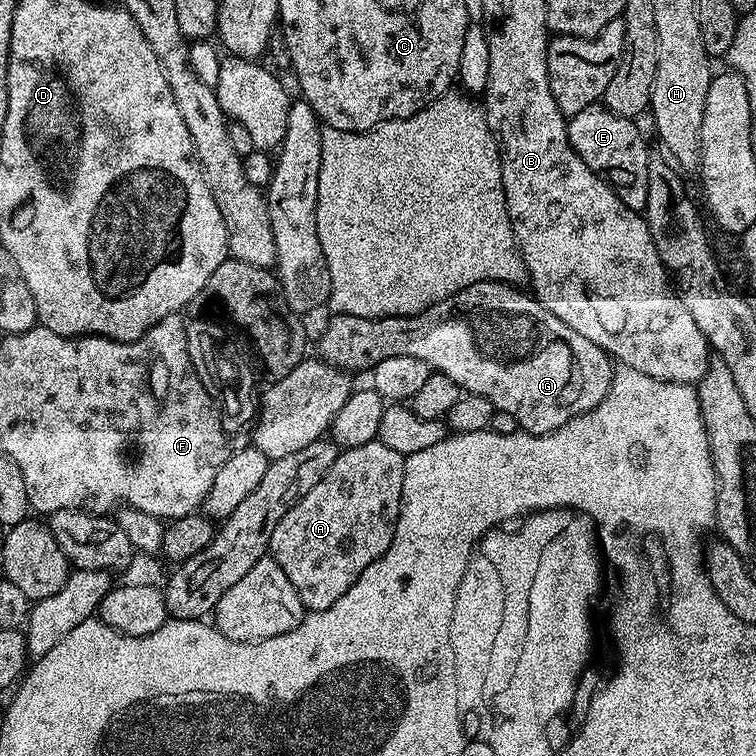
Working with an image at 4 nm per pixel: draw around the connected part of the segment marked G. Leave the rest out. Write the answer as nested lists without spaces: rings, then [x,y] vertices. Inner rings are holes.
[[[487,280],[486,282],[478,282],[474,286],[466,286],[461,292],[456,292],[450,298],[446,298],[442,302],[430,306],[424,312],[419,312],[413,316],[383,316],[375,320],[374,318],[358,318],[357,316],[336,314],[331,317],[333,320],[325,326],[324,333],[320,336],[319,355],[336,368],[345,369],[352,374],[356,374],[359,368],[372,369],[378,362],[382,362],[382,358],[419,358],[421,362],[426,362],[426,366],[431,368],[433,372],[446,374],[446,378],[451,378],[465,393],[473,392],[482,398],[490,398],[490,402],[496,410],[511,414],[519,422],[523,431],[535,436],[550,434],[554,430],[558,430],[558,426],[566,426],[566,422],[570,422],[575,416],[580,416],[583,412],[588,412],[594,406],[598,406],[598,402],[602,402],[602,398],[606,398],[606,394],[612,385],[614,361],[607,352],[603,352],[601,348],[594,346],[594,342],[584,340],[582,334],[568,336],[570,326],[566,326],[566,322],[554,318],[554,314],[550,314],[536,301],[535,295],[529,294],[527,291],[525,291],[526,293],[520,291],[524,290],[511,284],[499,284],[496,280]],[[504,332],[528,332],[528,336],[520,336],[520,340],[516,340],[516,352],[508,352],[508,356],[504,356]]]

